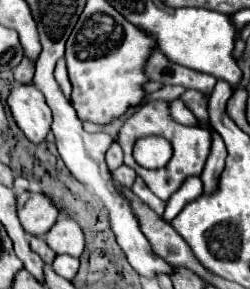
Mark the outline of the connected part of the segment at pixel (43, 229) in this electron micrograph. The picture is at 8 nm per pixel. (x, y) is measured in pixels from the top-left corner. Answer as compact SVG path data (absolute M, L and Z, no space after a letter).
M35 192L19 194L17 210L19 210L19 220L25 226L25 230L35 236L47 234L59 216L55 202L49 196L35 194Z

